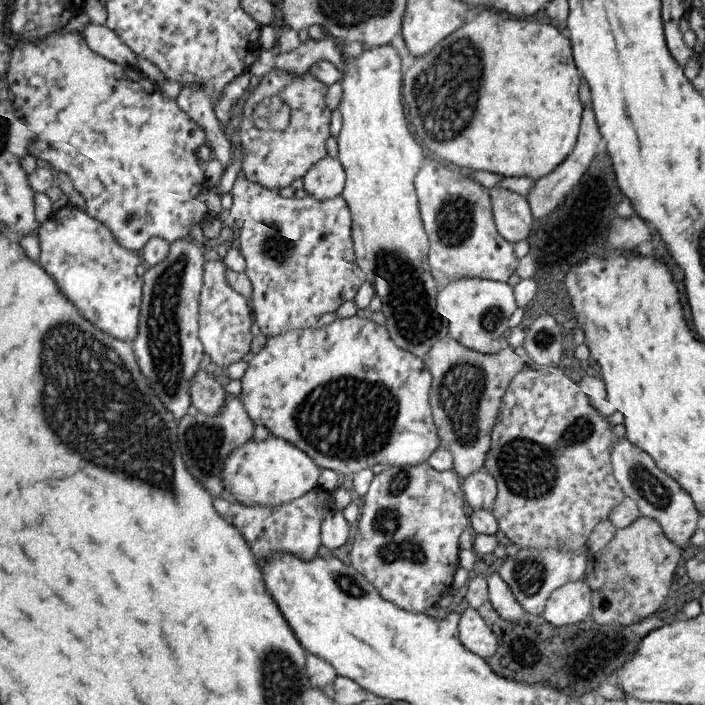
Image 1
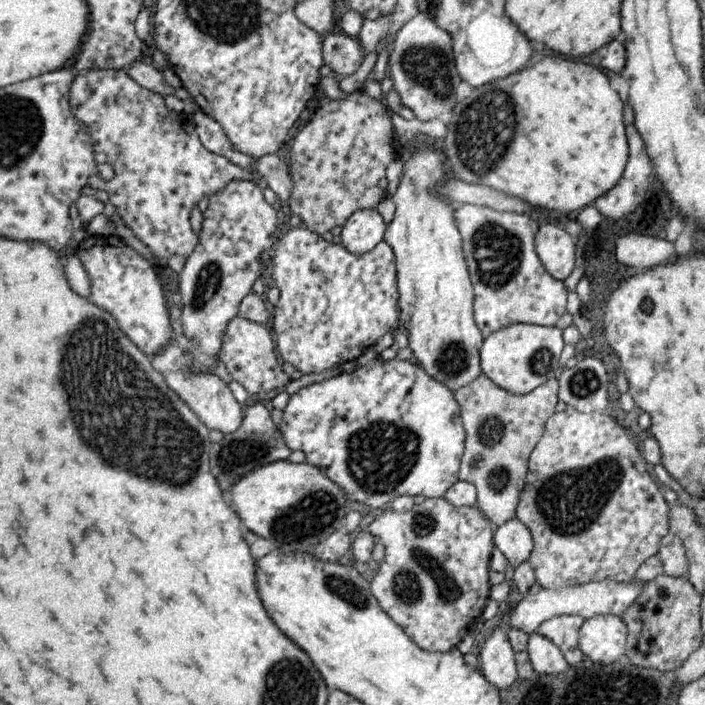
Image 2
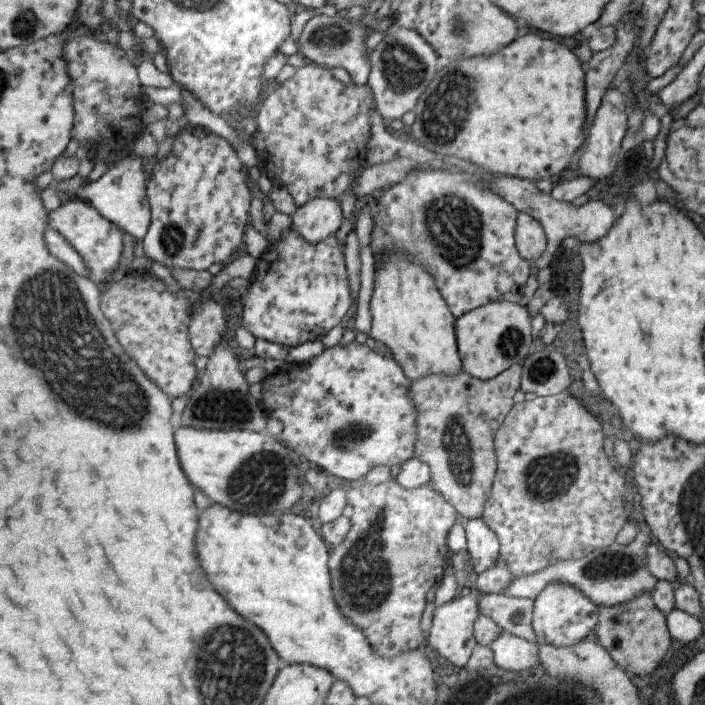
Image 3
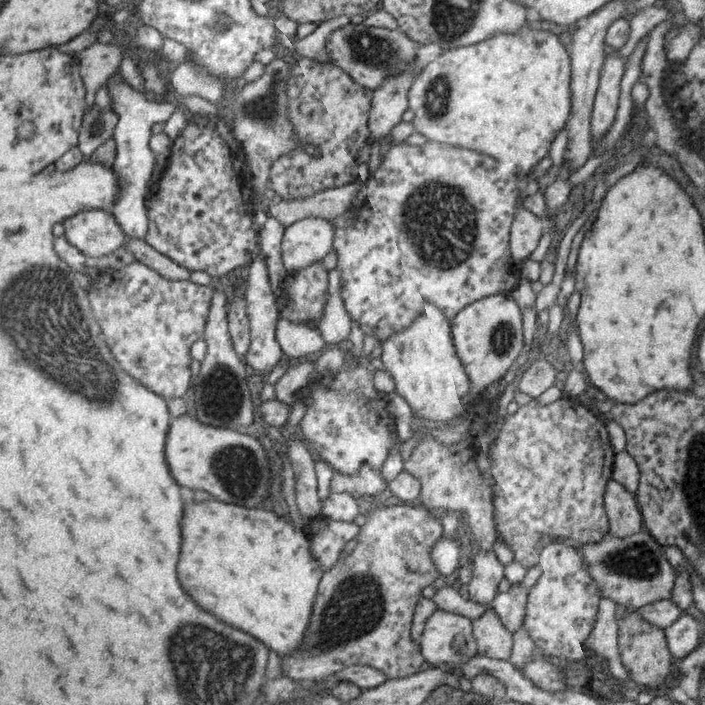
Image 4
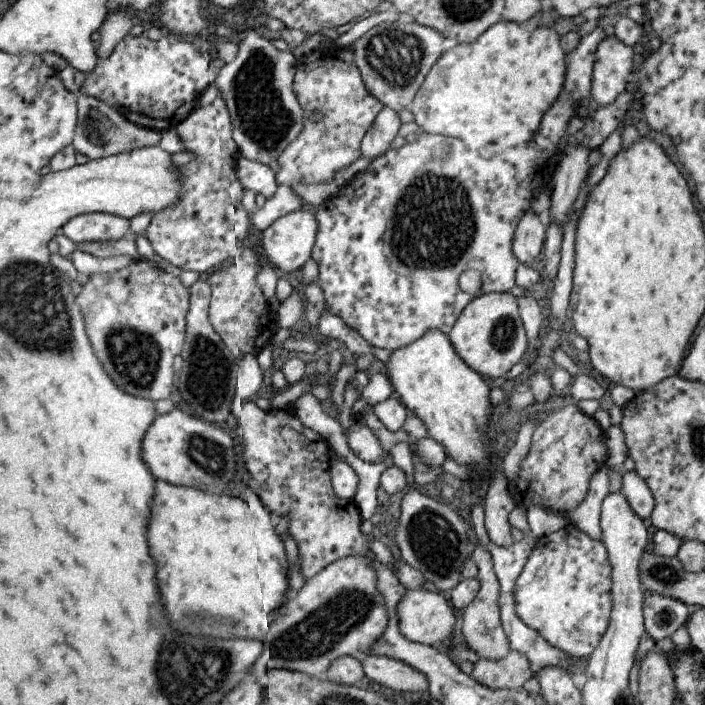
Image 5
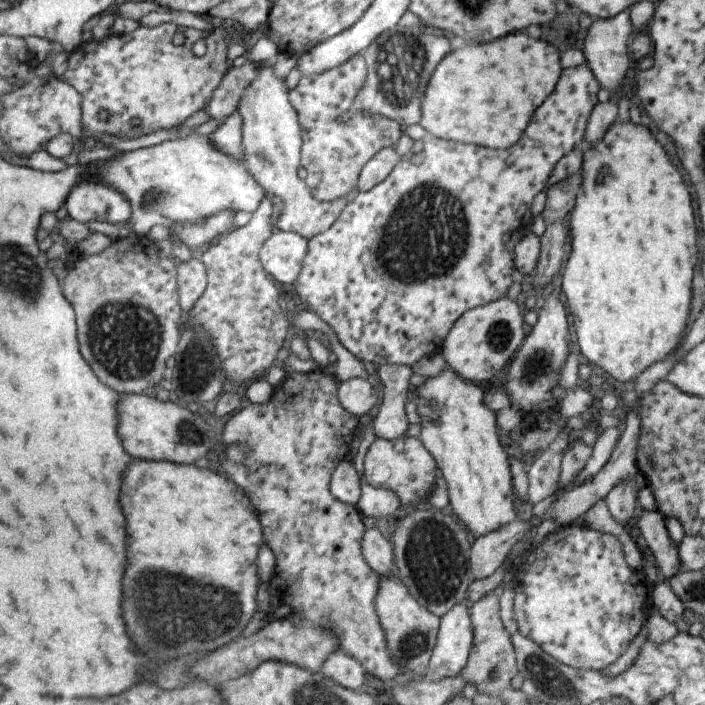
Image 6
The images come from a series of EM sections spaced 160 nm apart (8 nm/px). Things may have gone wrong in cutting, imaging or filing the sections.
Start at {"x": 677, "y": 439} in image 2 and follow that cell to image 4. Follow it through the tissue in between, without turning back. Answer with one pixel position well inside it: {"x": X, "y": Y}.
{"x": 645, "y": 279}

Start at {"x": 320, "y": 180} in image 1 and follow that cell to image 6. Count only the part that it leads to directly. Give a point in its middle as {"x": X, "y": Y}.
{"x": 284, "y": 255}

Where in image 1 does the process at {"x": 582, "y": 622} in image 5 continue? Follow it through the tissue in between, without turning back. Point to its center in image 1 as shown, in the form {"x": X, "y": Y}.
{"x": 569, "y": 604}

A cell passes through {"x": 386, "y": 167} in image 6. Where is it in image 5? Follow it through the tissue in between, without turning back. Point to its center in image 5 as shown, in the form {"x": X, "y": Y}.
{"x": 378, "y": 140}

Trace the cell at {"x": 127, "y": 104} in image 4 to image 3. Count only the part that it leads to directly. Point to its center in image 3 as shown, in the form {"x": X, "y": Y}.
{"x": 121, "y": 195}

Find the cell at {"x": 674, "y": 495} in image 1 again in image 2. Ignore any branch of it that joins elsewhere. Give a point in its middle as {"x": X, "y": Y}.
{"x": 701, "y": 570}

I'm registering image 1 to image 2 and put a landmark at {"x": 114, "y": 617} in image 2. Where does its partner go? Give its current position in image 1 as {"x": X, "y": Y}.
{"x": 84, "y": 588}

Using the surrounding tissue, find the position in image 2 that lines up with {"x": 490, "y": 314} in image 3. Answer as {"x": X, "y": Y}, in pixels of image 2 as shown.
{"x": 521, "y": 336}

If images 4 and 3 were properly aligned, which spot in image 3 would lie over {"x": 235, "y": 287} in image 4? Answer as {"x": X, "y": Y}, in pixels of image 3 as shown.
{"x": 232, "y": 281}

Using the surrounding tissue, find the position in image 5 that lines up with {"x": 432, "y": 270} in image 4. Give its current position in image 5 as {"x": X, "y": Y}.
{"x": 434, "y": 267}

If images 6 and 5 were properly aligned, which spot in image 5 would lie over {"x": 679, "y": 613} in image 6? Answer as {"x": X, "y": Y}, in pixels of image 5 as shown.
{"x": 678, "y": 604}

